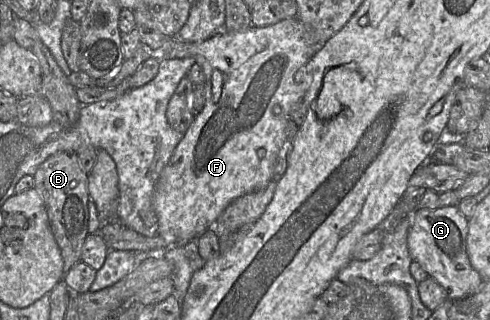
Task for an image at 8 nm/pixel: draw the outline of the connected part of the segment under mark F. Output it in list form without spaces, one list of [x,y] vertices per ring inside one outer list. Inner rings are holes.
[[[297,16],[282,20],[270,26],[252,26],[245,31],[226,32],[215,35],[202,42],[192,43],[183,41],[178,37],[172,37],[169,38],[160,49],[151,52],[152,57],[157,57],[159,59],[193,57],[203,68],[206,78],[206,105],[202,112],[197,115],[189,130],[184,134],[182,141],[178,144],[167,165],[162,170],[152,196],[153,207],[159,223],[158,235],[164,236],[166,240],[174,240],[176,245],[185,245],[192,240],[197,240],[200,235],[212,228],[212,225],[232,201],[243,195],[263,189],[268,182],[273,179],[275,165],[282,149],[285,145],[291,143],[297,135],[298,129],[295,126],[295,112],[298,110],[298,104],[302,102],[304,95],[311,84],[314,69],[311,71],[307,71],[306,69],[304,80],[299,83],[295,81],[295,74],[300,67],[305,67],[307,62],[316,52],[318,52],[317,45],[310,44],[310,32]]]

